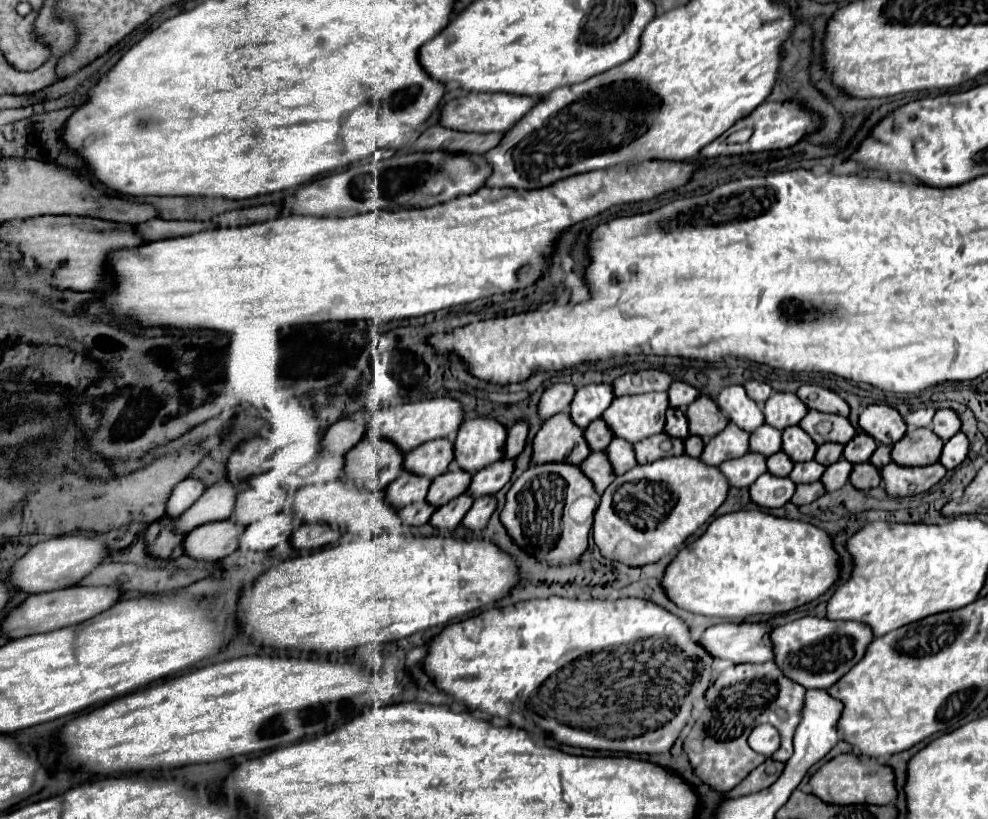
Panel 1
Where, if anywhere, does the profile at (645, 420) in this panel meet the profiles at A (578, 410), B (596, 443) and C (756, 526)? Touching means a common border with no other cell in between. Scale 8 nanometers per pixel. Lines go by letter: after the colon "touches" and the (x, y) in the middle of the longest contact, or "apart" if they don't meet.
A: touches (607, 407)
B: touches (608, 425)
C: apart

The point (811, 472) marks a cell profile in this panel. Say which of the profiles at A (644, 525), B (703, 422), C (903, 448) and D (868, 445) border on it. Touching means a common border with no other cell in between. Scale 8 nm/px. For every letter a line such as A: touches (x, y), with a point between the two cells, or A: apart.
A: apart
B: apart
C: apart
D: apart

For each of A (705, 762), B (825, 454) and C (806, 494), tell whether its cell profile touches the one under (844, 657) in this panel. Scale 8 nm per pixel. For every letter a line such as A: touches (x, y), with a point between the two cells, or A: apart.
A: touches (788, 675)
B: apart
C: apart

